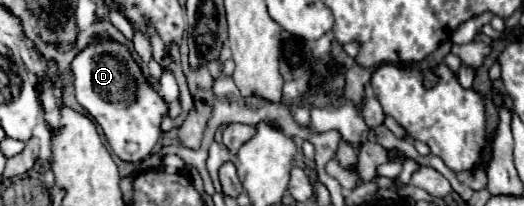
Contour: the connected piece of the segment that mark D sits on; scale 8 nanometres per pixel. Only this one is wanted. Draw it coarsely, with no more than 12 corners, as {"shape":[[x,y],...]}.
{"shape":[[120,43],[72,63],[74,95],[110,149],[152,155],[168,111]]}

